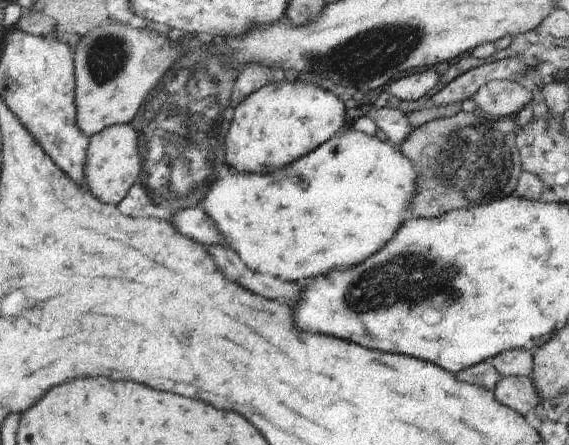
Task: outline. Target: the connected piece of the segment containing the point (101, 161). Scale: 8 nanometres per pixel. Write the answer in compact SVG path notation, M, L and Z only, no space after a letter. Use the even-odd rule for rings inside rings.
M130 123L104 128L89 138L83 167L84 182L87 190L97 200L119 206L131 185L142 180L143 164L141 151L138 150L139 141L138 132Z

